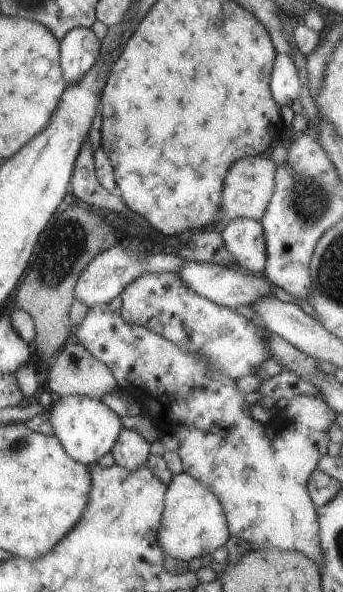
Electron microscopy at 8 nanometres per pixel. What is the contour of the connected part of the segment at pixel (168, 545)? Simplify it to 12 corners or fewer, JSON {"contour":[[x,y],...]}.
{"contour":[[172,475],[158,543],[189,562],[229,540],[215,493]]}

